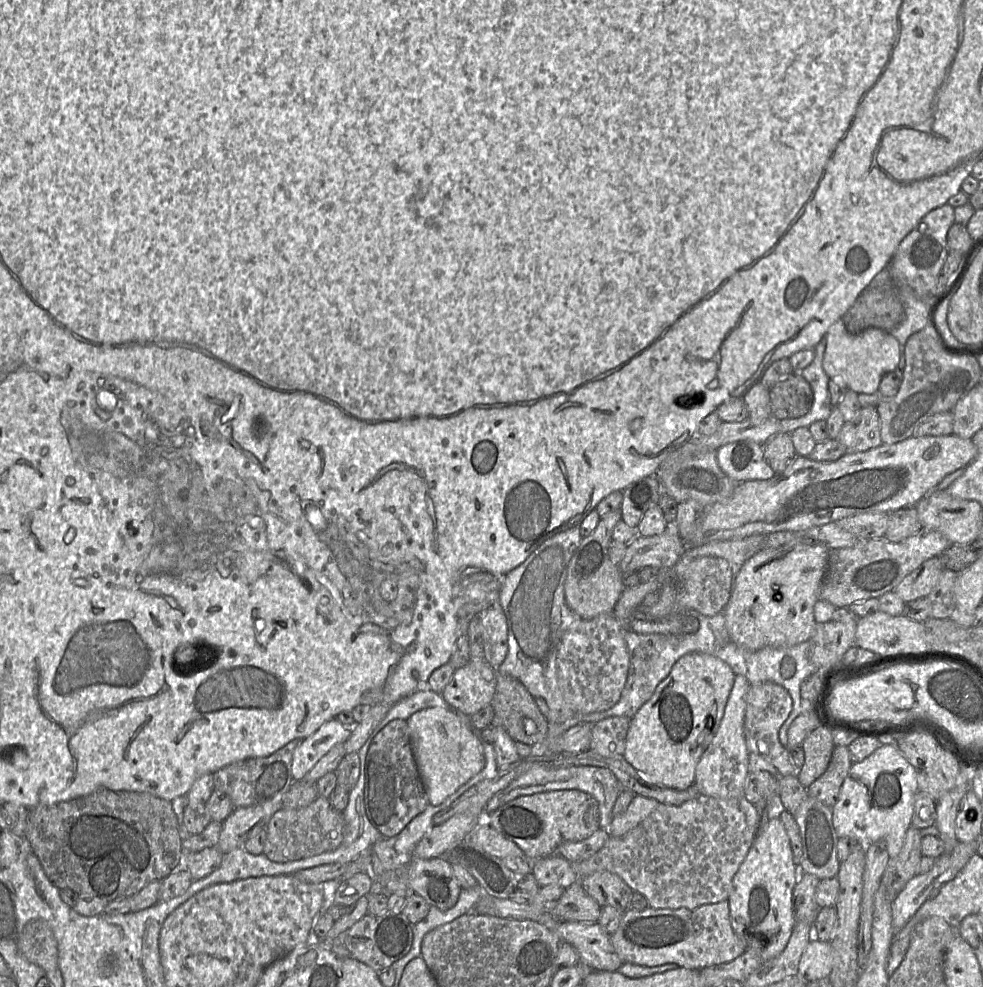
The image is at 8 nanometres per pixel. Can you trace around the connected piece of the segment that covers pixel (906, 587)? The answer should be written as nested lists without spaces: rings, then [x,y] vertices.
[[[939,556],[930,558],[904,577],[893,591],[906,604],[927,597],[936,586],[943,570],[944,566]]]

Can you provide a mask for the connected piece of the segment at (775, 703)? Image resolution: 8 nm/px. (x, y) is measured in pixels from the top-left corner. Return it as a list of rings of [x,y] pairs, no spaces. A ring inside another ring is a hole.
[[[764,682],[751,685],[747,695],[747,707],[744,722],[744,737],[749,753],[760,755],[778,769],[780,777],[796,775],[794,766],[787,747],[779,739],[781,726],[789,717],[793,708],[793,701],[789,692],[773,682]]]

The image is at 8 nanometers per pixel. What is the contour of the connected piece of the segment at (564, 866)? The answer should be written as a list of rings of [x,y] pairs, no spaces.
[[[557,853],[533,860],[532,872],[541,888],[557,884],[567,889],[578,881],[571,862]]]

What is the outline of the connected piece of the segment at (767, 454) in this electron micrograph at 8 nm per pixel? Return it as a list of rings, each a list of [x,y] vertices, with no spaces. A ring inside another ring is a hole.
[[[778,433],[763,445],[764,459],[776,474],[789,468],[798,456],[790,433]]]

